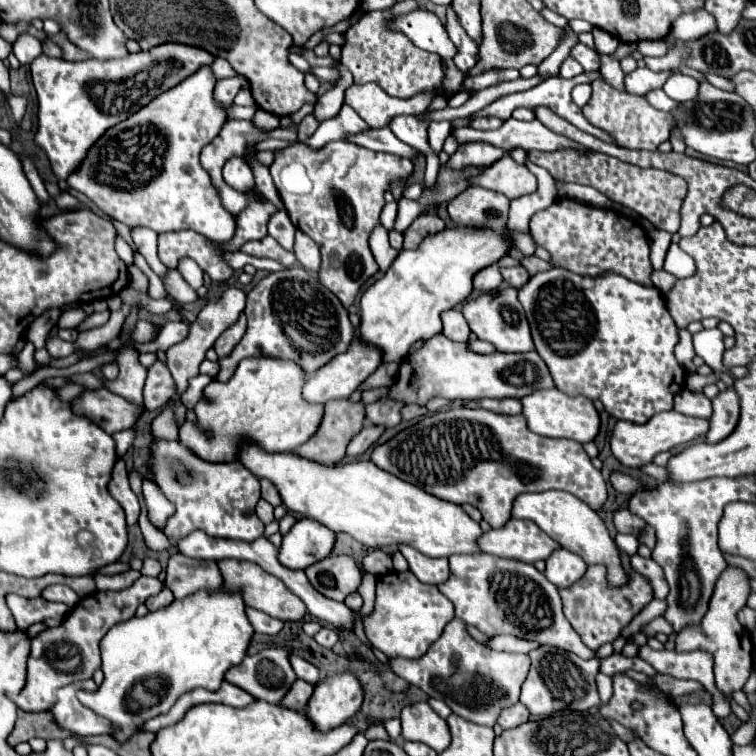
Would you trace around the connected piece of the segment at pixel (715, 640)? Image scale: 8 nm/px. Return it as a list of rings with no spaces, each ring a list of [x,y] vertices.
[[[728,567],[722,573],[722,577],[716,581],[712,599],[710,599],[710,607],[708,607],[706,615],[702,617],[702,621],[696,625],[684,627],[676,635],[678,653],[702,649],[714,657],[714,677],[716,677],[714,683],[716,683],[716,689],[720,693],[724,693],[726,697],[732,697],[732,693],[736,689],[742,689],[754,669],[748,631],[738,623],[738,617],[736,617],[738,609],[742,609],[746,605],[748,595],[750,595],[750,585],[748,585],[746,573],[742,569]]]

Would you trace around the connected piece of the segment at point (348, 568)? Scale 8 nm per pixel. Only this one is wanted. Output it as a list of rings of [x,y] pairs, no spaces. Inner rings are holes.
[[[330,555],[306,569],[312,587],[334,601],[344,601],[360,585],[362,571],[348,555]]]

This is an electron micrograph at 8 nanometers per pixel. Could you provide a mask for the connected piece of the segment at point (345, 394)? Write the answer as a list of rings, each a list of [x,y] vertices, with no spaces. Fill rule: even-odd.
[[[358,339],[352,341],[350,349],[342,355],[336,355],[330,363],[326,363],[326,367],[320,367],[316,373],[312,373],[308,377],[308,381],[304,383],[302,387],[302,397],[308,401],[308,403],[320,403],[320,405],[326,405],[330,399],[348,399],[356,387],[370,375],[378,369],[380,365],[380,351],[374,349],[374,347],[368,347],[364,343],[360,343]]]

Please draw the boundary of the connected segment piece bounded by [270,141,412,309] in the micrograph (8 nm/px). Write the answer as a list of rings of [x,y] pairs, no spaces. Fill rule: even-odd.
[[[347,141],[329,142],[320,149],[312,149],[303,143],[295,147],[294,143],[275,151],[270,173],[292,223],[320,247],[322,265],[318,271],[318,281],[328,287],[348,309],[360,287],[378,271],[376,259],[368,247],[368,237],[374,227],[380,225],[380,211],[386,203],[384,193],[394,181],[408,181],[412,175],[412,161],[390,153],[366,151],[366,147],[358,147],[356,143]],[[292,161],[300,161],[314,183],[314,189],[308,195],[292,195],[280,187],[278,173]],[[330,219],[338,219],[336,229]],[[340,219],[344,219],[344,239],[340,235]],[[346,219],[352,219],[352,227]]]

